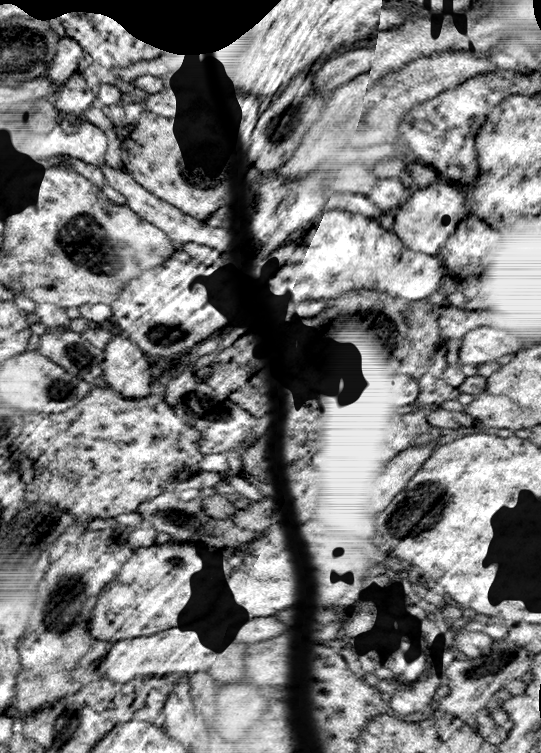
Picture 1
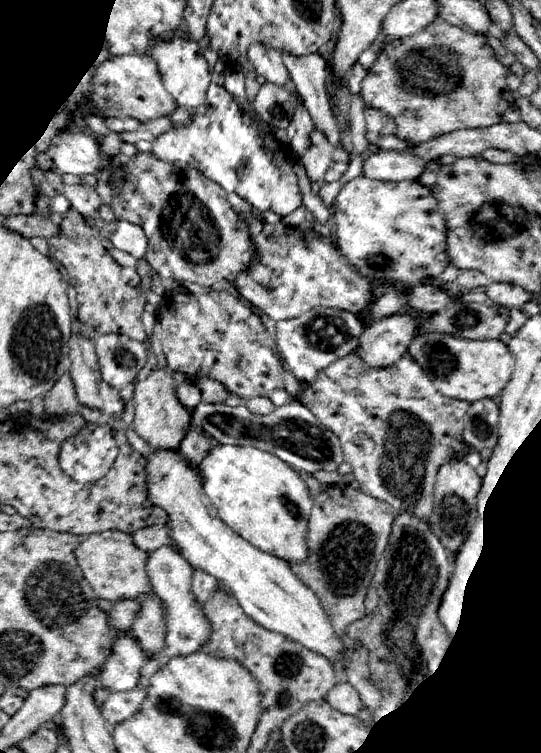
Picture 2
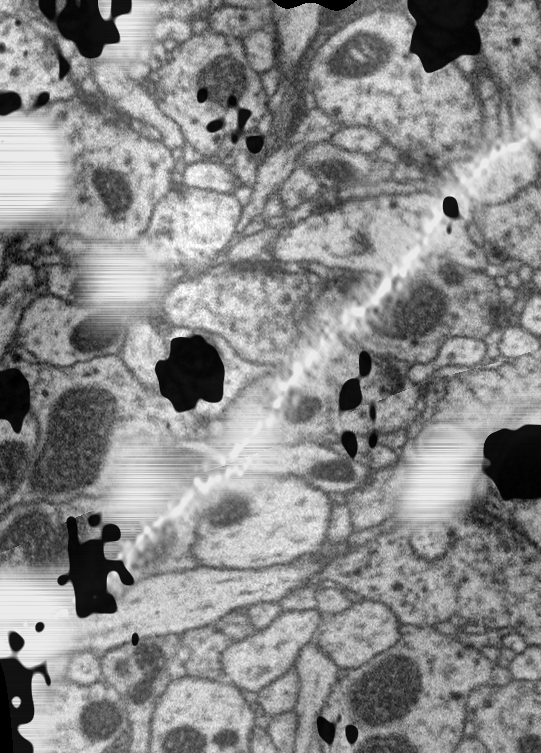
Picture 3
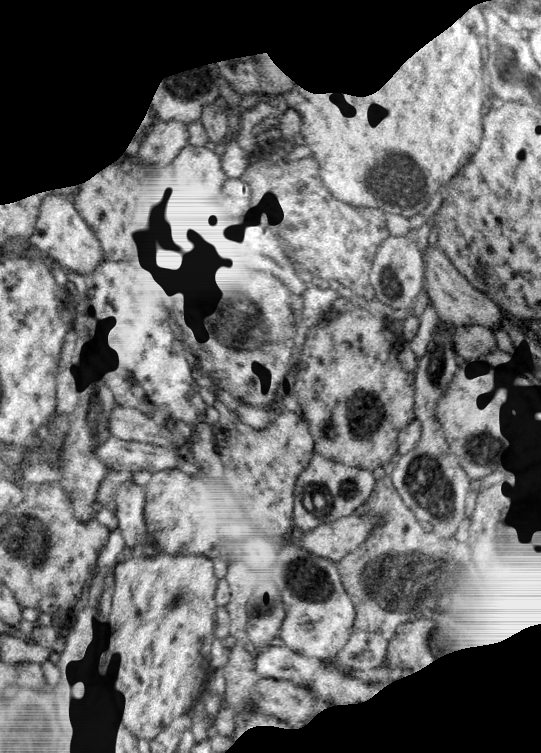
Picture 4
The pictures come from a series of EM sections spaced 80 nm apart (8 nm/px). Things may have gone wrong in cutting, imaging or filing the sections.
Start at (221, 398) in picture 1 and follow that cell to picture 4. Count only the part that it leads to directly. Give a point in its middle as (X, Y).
(328, 490)

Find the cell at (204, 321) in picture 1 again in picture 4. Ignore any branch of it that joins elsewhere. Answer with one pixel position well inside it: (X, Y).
(183, 515)

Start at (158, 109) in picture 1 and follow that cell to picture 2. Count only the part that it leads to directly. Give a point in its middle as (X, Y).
(470, 16)

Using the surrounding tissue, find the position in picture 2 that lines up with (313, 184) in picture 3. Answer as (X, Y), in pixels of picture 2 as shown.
(295, 132)

